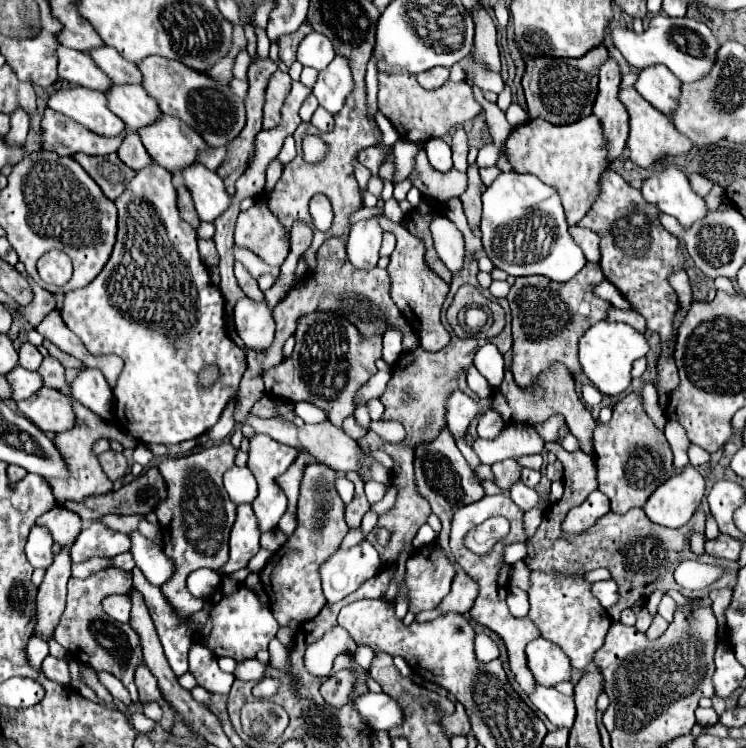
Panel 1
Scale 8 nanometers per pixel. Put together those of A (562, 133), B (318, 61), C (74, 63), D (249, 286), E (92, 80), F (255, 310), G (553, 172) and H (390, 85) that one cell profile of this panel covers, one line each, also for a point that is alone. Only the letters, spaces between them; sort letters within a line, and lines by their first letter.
A G
B
C E
D
F
H

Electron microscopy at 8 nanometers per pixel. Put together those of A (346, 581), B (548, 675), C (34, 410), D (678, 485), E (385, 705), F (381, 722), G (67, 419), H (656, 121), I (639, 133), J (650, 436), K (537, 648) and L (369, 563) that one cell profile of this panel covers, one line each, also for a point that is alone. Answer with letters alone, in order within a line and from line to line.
A L
B K
C G
D
E F
H I
J

